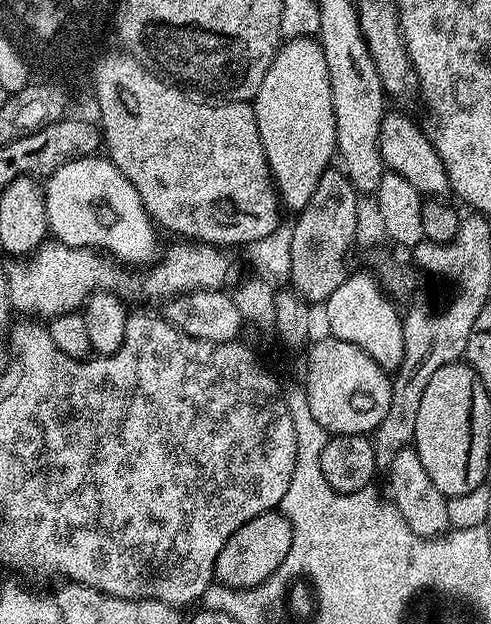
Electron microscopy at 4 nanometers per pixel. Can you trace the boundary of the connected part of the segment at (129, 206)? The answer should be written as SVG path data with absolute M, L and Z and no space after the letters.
M85 157L62 164L47 176L44 200L48 226L59 242L71 247L103 249L113 260L124 265L148 265L157 258L157 224L144 208L138 189L134 189L134 185L111 159Z

